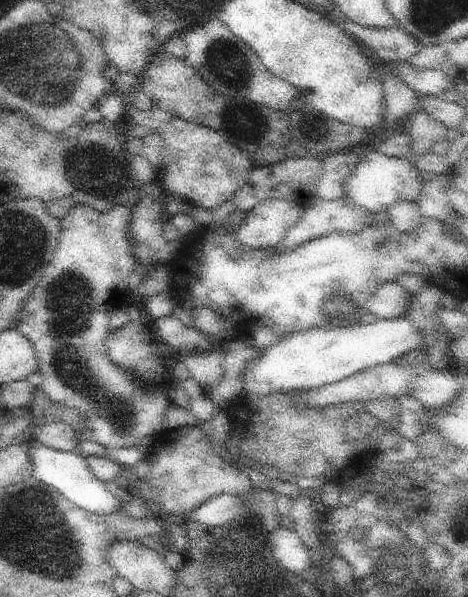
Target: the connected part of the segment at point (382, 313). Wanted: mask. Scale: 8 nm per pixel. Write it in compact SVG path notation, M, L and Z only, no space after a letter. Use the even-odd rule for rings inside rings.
M396 281L385 282L373 294L369 306L370 312L380 319L405 317L411 306L411 294Z

